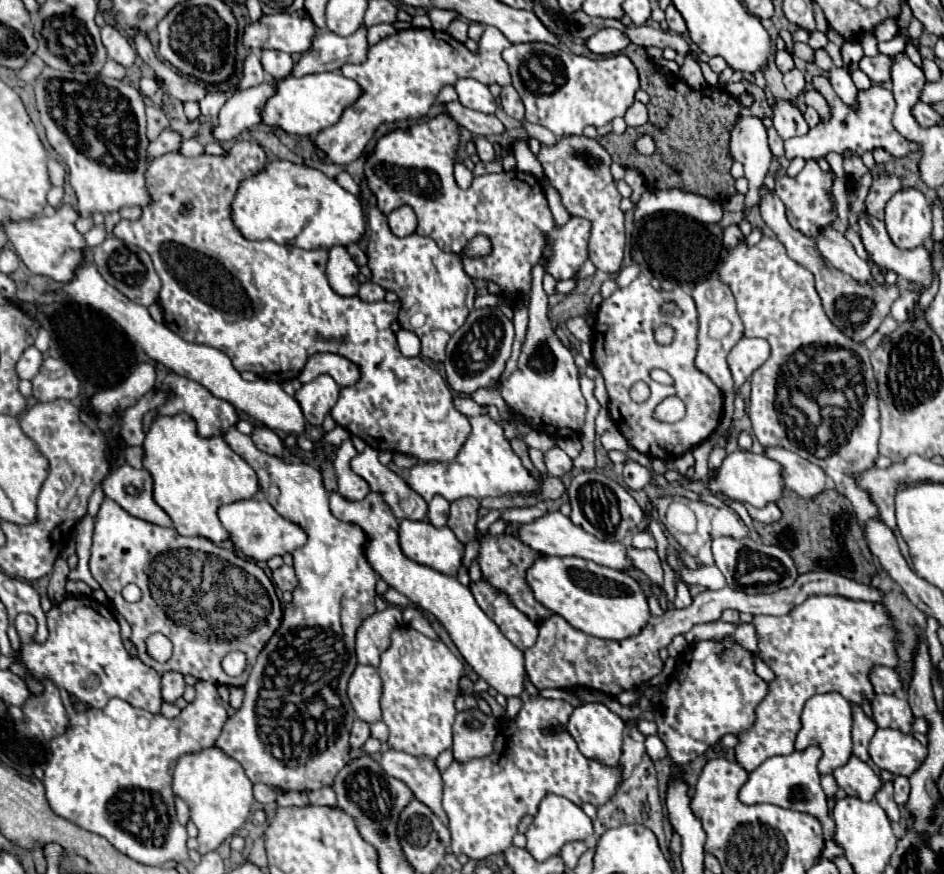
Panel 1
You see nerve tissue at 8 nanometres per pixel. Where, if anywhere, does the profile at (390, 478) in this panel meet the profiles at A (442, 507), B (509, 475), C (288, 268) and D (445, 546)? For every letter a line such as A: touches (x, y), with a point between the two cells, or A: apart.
A: touches (427, 510)
B: touches (415, 490)
C: touches (373, 448)
D: touches (412, 519)

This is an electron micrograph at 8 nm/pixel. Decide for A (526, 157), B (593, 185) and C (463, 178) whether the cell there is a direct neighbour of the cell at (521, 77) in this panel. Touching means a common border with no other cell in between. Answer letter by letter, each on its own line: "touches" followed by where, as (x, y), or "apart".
A: apart
B: touches (569, 135)
C: apart

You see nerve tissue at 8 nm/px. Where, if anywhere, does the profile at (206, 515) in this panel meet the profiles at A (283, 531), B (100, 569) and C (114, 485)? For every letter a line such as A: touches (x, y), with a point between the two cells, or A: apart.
A: touches (224, 505)
B: touches (193, 535)
C: touches (155, 500)

